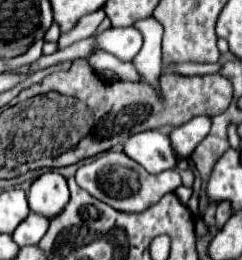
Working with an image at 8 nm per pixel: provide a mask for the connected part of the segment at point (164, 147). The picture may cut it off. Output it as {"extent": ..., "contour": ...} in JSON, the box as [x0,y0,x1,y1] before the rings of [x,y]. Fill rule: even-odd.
{"extent":[123,131,179,175],"contour":[[[143,131],[133,135],[125,143],[123,151],[153,175],[163,173],[167,169],[175,169],[179,161],[169,135],[161,131]]]}

